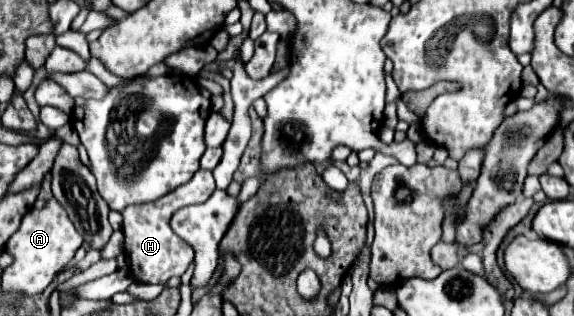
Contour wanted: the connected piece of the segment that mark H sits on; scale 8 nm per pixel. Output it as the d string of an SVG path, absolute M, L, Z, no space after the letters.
M198 170L194 178L170 194L158 198L156 202L150 204L138 204L138 206L128 206L122 210L124 224L124 254L130 264L130 272L136 282L144 284L166 284L172 276L182 276L188 266L194 260L194 250L190 244L186 244L182 238L178 238L172 228L170 228L170 216L190 204L202 204L206 198L210 198L210 192L214 192L216 184L212 178L212 172L208 170Z

